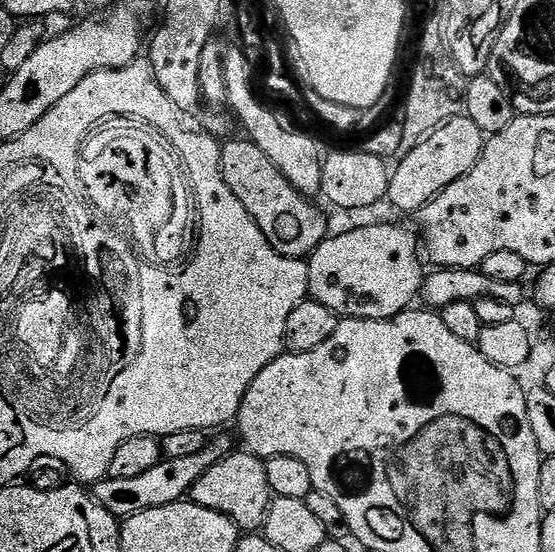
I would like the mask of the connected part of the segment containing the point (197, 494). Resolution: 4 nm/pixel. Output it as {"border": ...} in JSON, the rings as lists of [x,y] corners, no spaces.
{"border":[[[235,450],[218,460],[197,482],[189,493],[190,503],[225,514],[244,533],[255,534],[263,527],[269,514],[273,493],[269,478],[265,478],[265,463],[246,450]]]}

